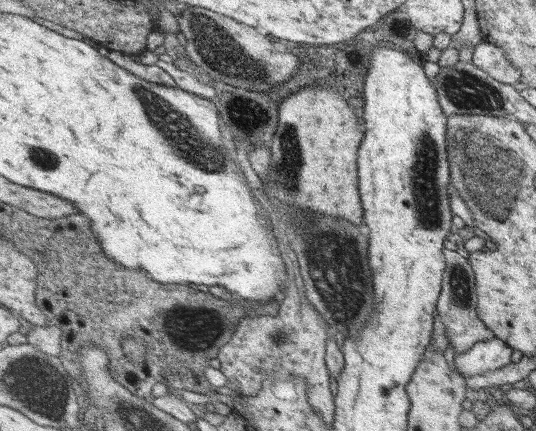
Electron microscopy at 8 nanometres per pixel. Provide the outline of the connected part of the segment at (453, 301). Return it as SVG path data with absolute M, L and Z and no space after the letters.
M444 250L447 258L448 268L445 270L445 277L442 282L443 291L438 303L438 317L440 322L445 324L447 337L451 346L455 349L455 357L468 352L478 342L495 338L495 332L481 320L477 311L478 293L476 286L476 275L469 261L463 254L454 250Z

